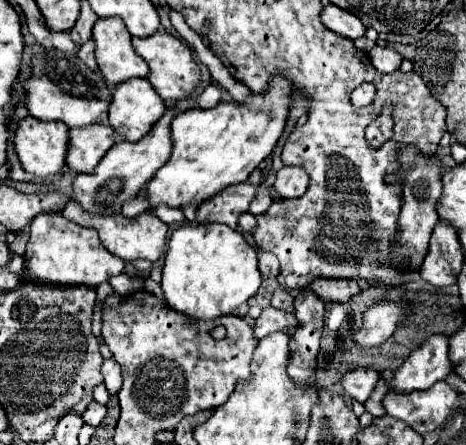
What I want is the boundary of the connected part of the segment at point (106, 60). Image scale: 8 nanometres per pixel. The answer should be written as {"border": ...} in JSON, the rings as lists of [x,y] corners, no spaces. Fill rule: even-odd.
{"border":[[[117,16],[99,18],[93,26],[97,66],[109,84],[149,76],[149,64],[137,56],[131,38],[123,20]]]}

